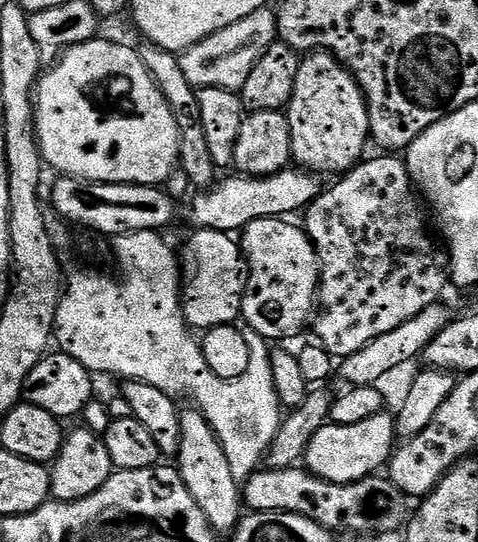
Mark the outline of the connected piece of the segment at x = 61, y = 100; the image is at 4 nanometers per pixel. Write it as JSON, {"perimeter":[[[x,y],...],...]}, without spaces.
{"perimeter":[[[96,36],[91,42],[77,44],[62,54],[59,61],[50,67],[51,70],[42,75],[37,83],[34,97],[36,110],[36,137],[39,139],[39,152],[48,167],[60,170],[60,175],[69,178],[82,178],[84,182],[127,182],[131,186],[162,187],[171,173],[179,166],[179,125],[173,120],[173,112],[165,100],[165,96],[157,88],[153,76],[145,68],[140,51],[130,50],[127,46],[118,46],[115,42],[106,42],[103,36]]]}

